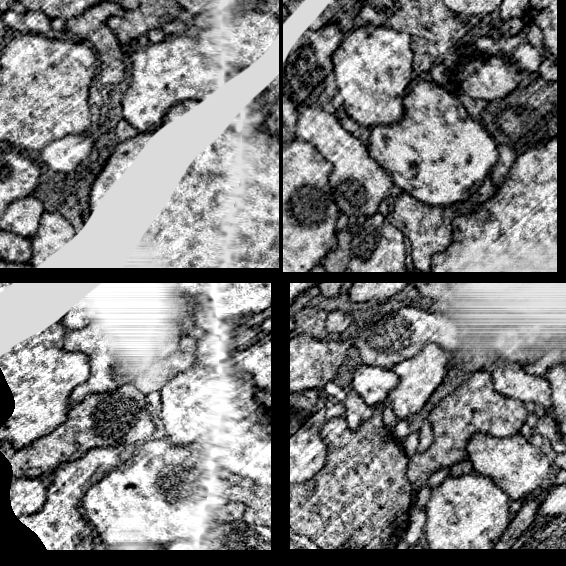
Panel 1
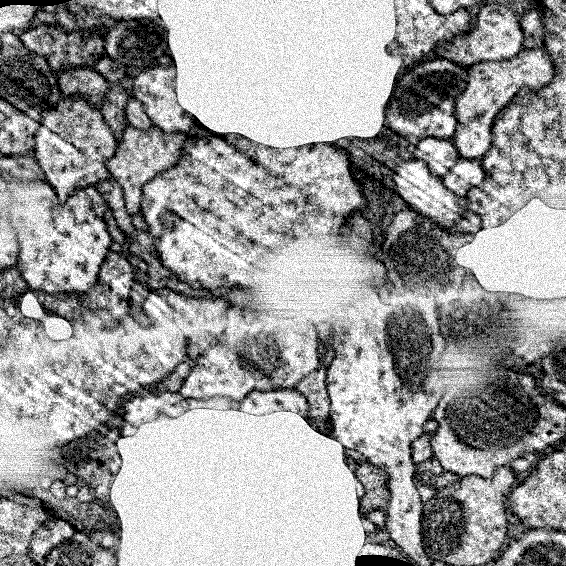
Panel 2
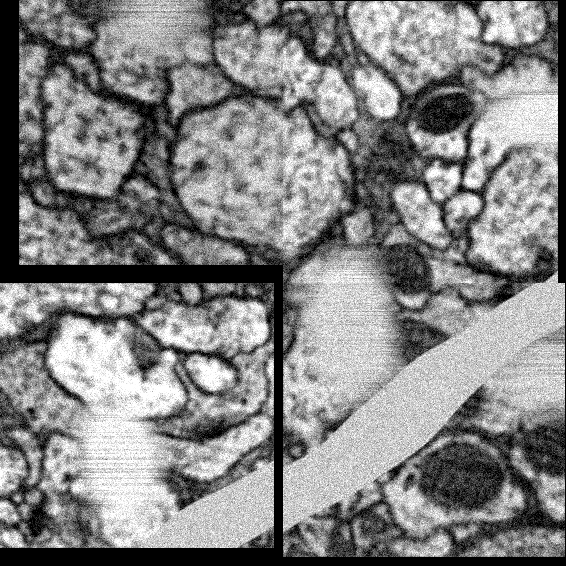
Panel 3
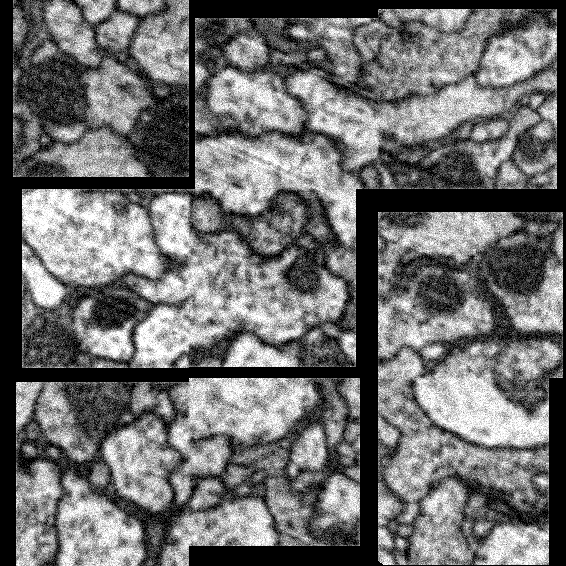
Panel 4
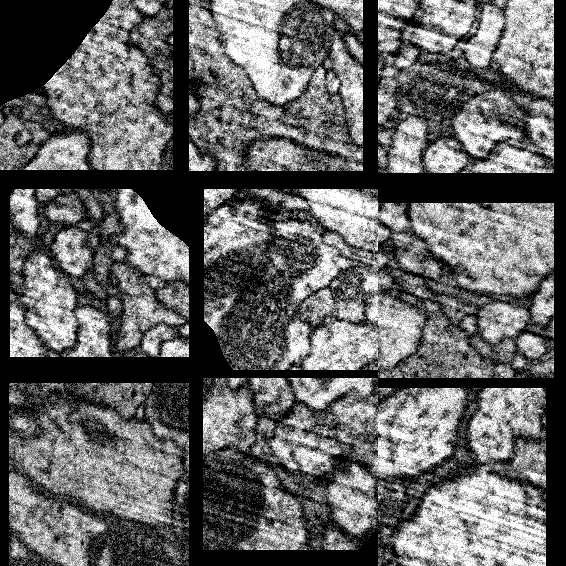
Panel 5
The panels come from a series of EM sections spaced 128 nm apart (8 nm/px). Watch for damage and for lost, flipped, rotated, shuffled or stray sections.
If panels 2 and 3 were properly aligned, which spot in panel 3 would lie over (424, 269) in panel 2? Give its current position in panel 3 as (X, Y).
(407, 282)

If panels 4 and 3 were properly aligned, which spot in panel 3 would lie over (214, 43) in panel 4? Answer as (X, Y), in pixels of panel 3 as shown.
(224, 4)

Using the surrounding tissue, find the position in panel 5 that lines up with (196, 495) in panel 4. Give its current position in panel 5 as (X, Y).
(380, 273)

